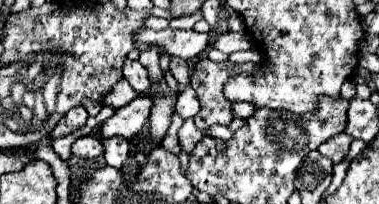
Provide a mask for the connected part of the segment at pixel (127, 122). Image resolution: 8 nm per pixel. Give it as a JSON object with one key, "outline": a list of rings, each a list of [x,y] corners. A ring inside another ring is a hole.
{"outline":[[[148,97],[132,99],[128,105],[116,109],[116,113],[98,127],[100,137],[110,139],[114,135],[122,135],[126,139],[132,139],[146,125],[150,109],[152,109],[152,99]]]}

